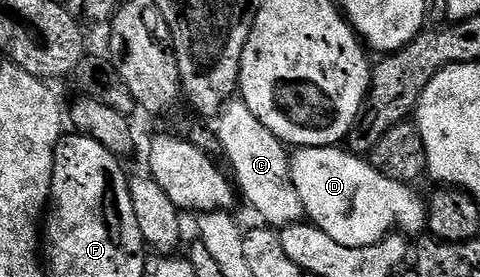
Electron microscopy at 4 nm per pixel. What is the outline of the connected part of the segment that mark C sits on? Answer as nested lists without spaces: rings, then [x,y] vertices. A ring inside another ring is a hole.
[[[230,101],[221,108],[221,114],[216,116],[215,134],[221,142],[223,155],[229,158],[233,166],[232,178],[236,190],[262,215],[264,222],[270,228],[289,227],[292,223],[302,222],[306,218],[303,201],[299,201],[299,193],[295,193],[295,185],[289,172],[290,152],[286,144],[276,139],[260,121],[240,101]]]

